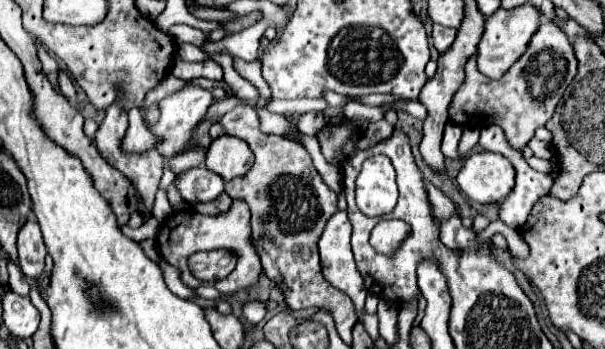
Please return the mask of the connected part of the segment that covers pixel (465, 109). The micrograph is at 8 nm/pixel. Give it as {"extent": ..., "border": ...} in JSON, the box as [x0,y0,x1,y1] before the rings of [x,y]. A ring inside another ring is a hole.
{"extent":[448,23,576,149],"border":[[[542,23],[522,59],[516,61],[498,81],[492,81],[478,71],[476,55],[468,59],[466,81],[450,103],[448,119],[456,125],[478,129],[494,123],[504,129],[506,139],[514,149],[523,149],[534,137],[536,129],[546,125],[546,121],[552,117],[574,75],[576,57],[566,33],[554,23]]]}

